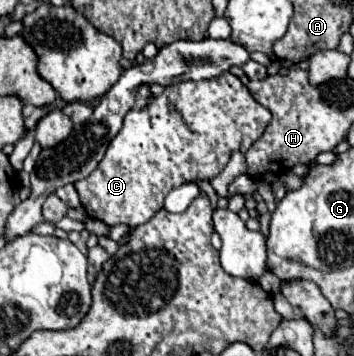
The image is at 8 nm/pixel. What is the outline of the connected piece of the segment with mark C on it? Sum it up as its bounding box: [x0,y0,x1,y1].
[74,73,272,227]

